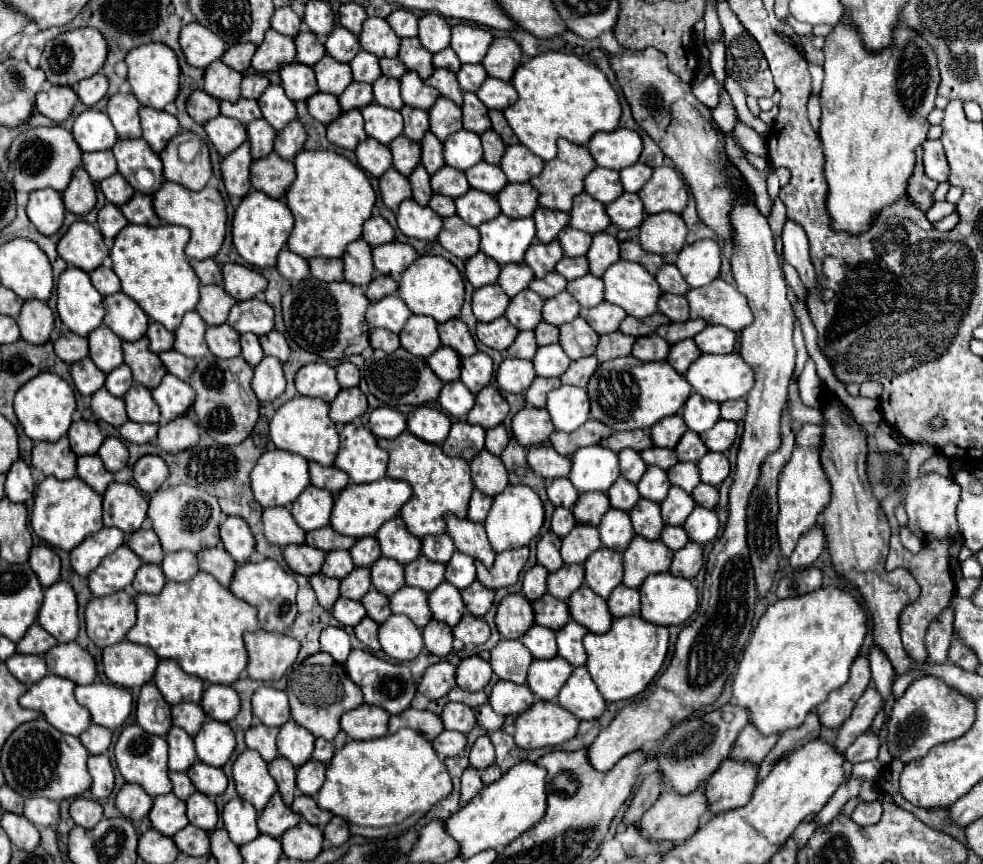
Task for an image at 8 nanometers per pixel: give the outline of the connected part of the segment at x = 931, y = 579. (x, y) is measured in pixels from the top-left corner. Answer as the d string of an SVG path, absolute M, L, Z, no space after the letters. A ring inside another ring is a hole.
M893 533L891 535L891 549L889 549L889 557L887 557L887 571L893 571L897 567L903 567L907 569L913 579L919 583L921 587L921 593L919 593L919 599L905 605L901 615L899 615L899 631L901 631L901 641L903 641L903 647L907 651L907 655L921 663L927 659L927 651L923 647L923 635L927 631L927 627L943 613L943 609L949 605L951 597L955 595L955 583L953 583L953 577L949 575L949 557L951 557L951 547L953 547L953 539L943 539L943 541L933 541L933 543L925 543L923 549L919 553L911 553L907 551L901 541L899 541L899 535Z

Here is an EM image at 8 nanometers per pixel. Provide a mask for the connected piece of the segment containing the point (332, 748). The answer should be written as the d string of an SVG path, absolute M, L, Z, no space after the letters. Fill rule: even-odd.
M339 731L339 735L333 739L333 741L325 741L325 739L317 739L315 741L315 749L313 749L313 755L311 759L317 759L321 763L329 763L333 759L333 755L345 745L347 741L347 735L343 731Z

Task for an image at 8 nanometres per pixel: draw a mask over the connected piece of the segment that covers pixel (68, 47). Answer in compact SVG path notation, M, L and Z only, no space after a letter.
M83 27L83 29L61 33L55 39L47 41L45 51L41 55L39 67L45 71L47 81L51 85L75 87L81 79L95 75L101 69L105 57L107 57L107 43L105 43L105 39L99 35L99 31L95 31L91 27Z

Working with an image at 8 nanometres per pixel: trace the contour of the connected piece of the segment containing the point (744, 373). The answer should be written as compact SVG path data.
M701 353L701 357L691 363L685 379L701 397L717 403L745 397L755 381L753 369L737 353Z

